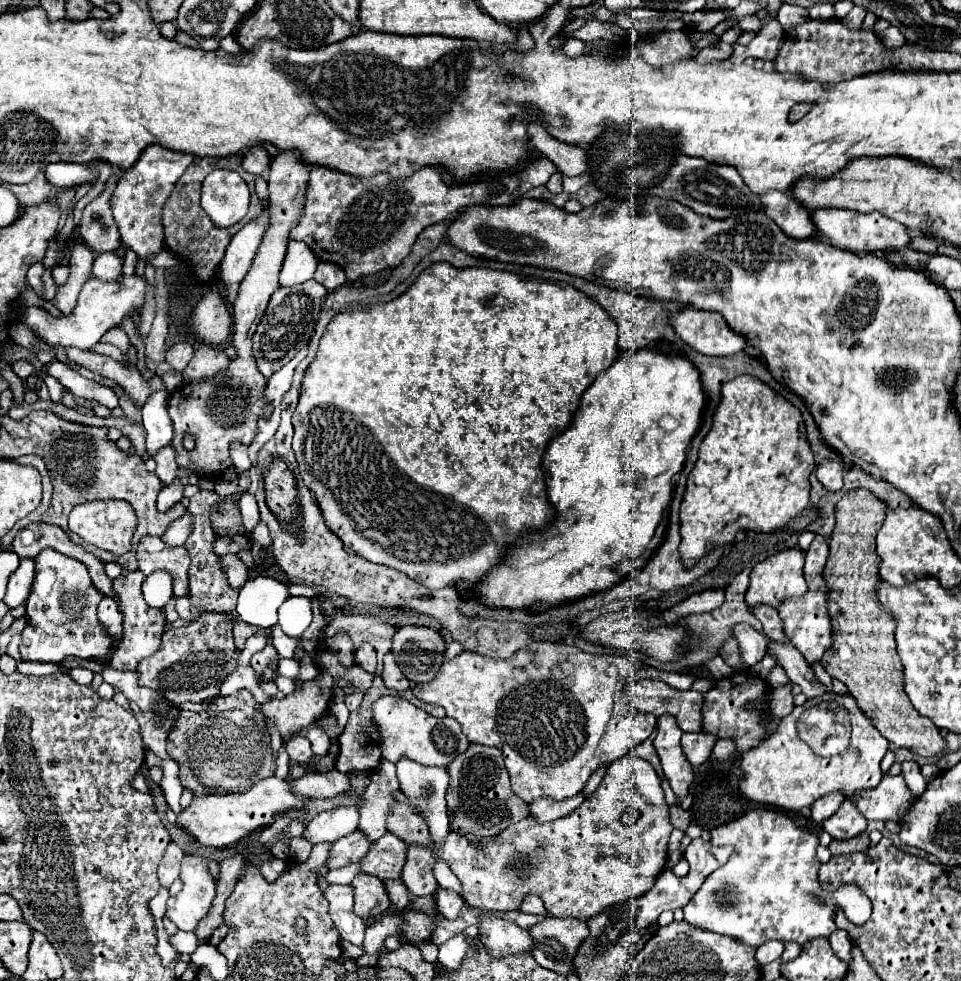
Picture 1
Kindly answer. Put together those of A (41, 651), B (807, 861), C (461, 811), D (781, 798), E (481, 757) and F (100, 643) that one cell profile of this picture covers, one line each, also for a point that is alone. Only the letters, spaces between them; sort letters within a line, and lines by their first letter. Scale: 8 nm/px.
A F
B
C E
D

